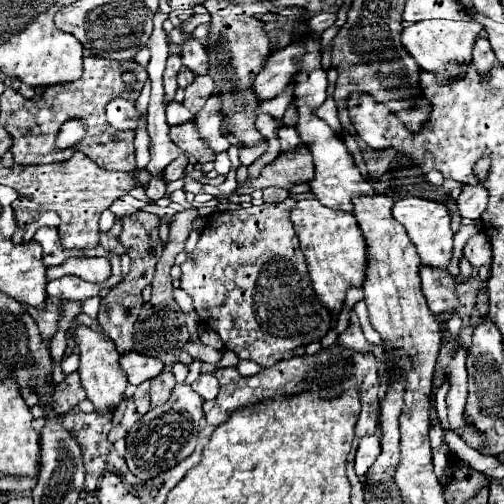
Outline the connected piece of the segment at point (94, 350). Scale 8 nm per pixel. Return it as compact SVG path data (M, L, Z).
M76 325L76 333L74 333L74 341L80 349L80 379L82 379L82 387L86 389L86 397L94 403L94 409L104 413L104 411L112 411L112 407L116 407L122 399L124 399L124 391L126 391L126 375L120 369L120 355L112 343L112 339L102 333L102 331L94 331L86 325Z

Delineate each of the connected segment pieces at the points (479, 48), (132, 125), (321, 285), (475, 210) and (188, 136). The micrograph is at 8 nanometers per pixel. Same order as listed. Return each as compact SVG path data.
M478 35L474 49L472 49L472 63L476 65L484 83L488 83L488 71L494 61L496 61L496 57L494 57L494 51L492 51L488 39L484 35Z
M114 99L108 103L106 107L106 117L108 123L116 129L124 129L124 131L136 131L138 129L138 119L140 113L136 111L136 103L128 101L128 99Z
M300 199L290 213L290 221L306 257L316 295L332 315L340 315L348 287L362 287L366 273L366 243L354 215L342 209L324 207L318 199Z
M464 185L456 203L458 203L460 215L462 217L470 217L472 221L476 221L474 225L480 229L482 227L482 219L480 217L484 213L486 203L488 203L488 191L484 191L482 185L476 185L476 187Z
M192 121L170 127L170 137L182 151L190 153L196 159L196 163L200 163L200 165L204 165L208 161L214 161L214 157L216 157L216 153L200 137L200 133L198 133L198 129Z

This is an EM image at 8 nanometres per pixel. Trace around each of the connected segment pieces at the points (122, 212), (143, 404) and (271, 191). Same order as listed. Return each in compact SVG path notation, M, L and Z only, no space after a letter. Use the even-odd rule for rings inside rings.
M130 193L122 195L120 199L116 199L116 203L110 205L110 211L116 215L116 217L126 217L126 215L132 215L140 209L146 207L146 201L140 201L140 199L134 199Z
M144 381L144 383L140 383L136 387L136 393L132 397L140 415L144 415L150 409L150 395L148 395L148 391L150 391L150 381Z
M268 187L264 189L264 201L266 203L280 203L288 197L290 193L286 189L280 189L280 187Z

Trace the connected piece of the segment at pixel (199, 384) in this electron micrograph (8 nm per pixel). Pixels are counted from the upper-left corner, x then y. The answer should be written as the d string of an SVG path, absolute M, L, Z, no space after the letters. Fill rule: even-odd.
M206 373L206 375L200 375L194 383L192 383L192 389L204 399L204 401L212 401L216 399L218 395L218 379L212 375L212 373Z

